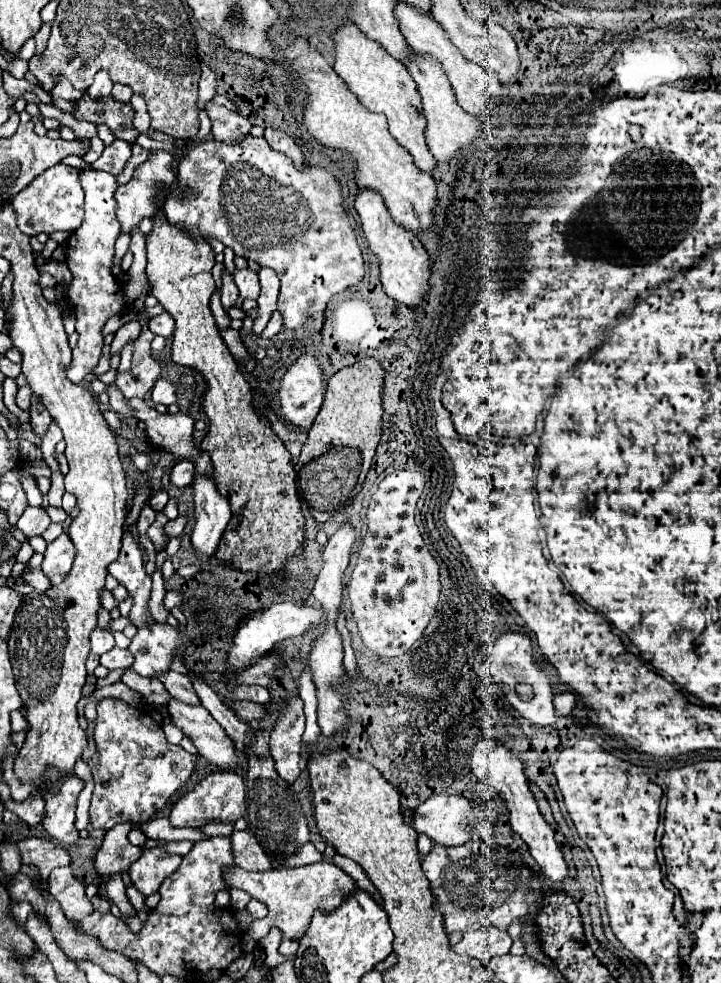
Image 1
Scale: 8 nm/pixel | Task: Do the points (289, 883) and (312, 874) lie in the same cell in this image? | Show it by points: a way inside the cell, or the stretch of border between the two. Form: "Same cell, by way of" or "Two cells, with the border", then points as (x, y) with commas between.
Same cell, by way of (300, 876)

